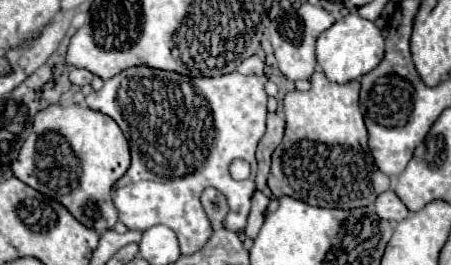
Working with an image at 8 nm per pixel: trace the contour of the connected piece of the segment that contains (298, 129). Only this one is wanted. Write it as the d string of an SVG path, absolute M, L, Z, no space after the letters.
M315 71L311 75L309 91L293 91L285 95L283 111L287 119L287 129L279 149L273 153L273 165L269 173L269 189L277 199L271 199L263 215L269 215L273 209L277 209L279 199L285 195L297 201L305 201L313 207L357 209L375 203L377 195L391 189L391 179L377 169L367 145L367 127L359 109L359 81L339 85L331 83L323 71Z

